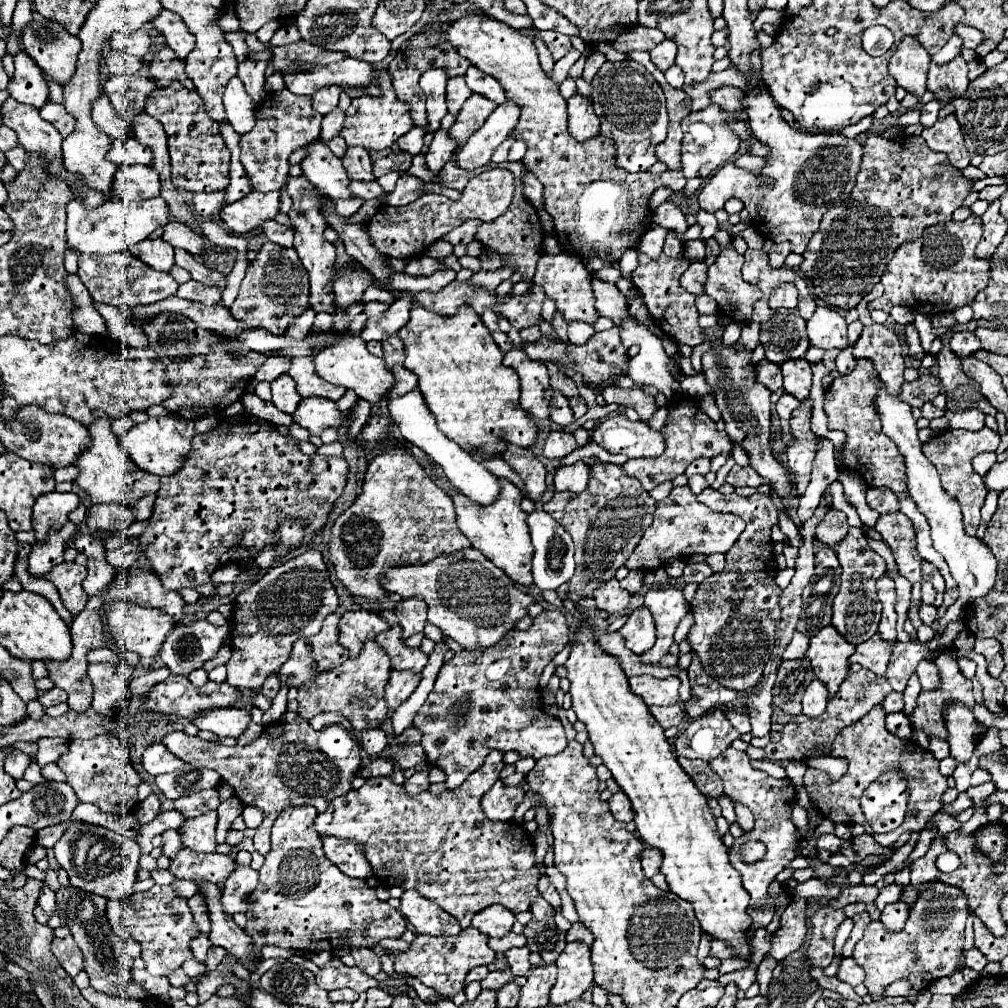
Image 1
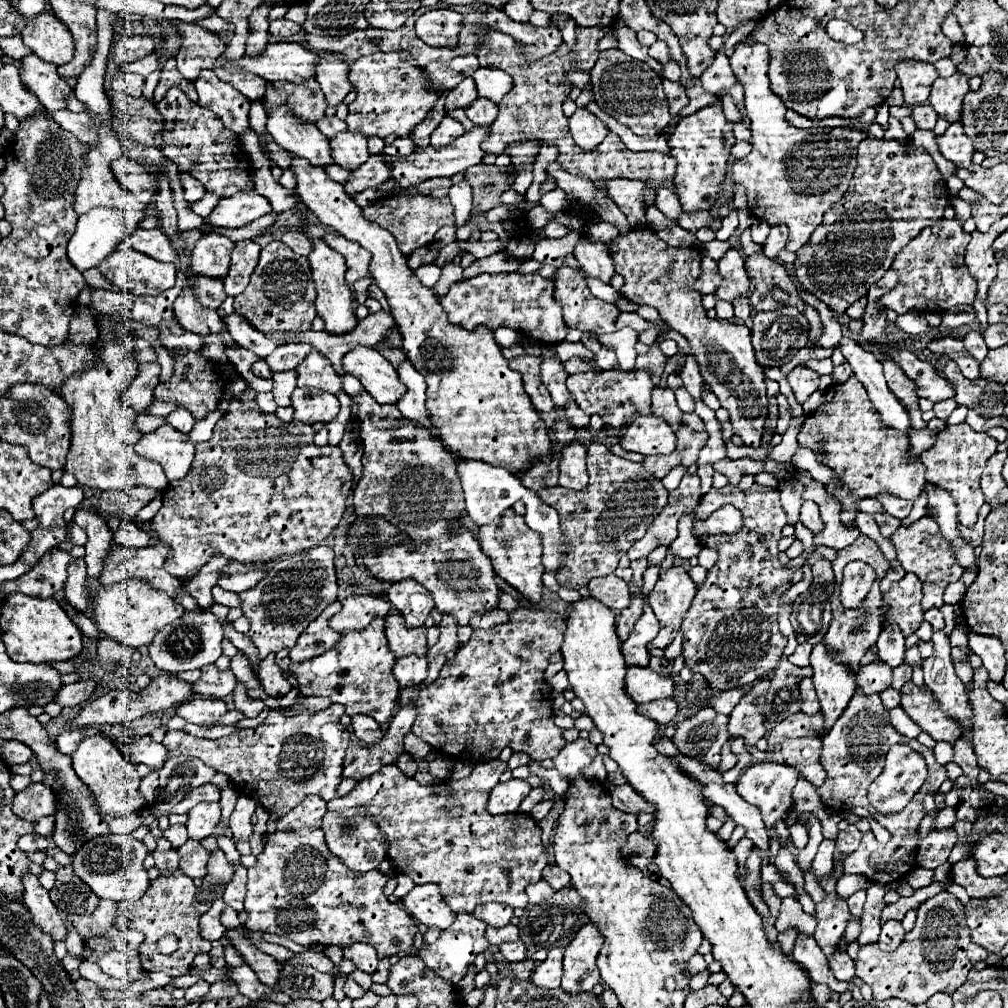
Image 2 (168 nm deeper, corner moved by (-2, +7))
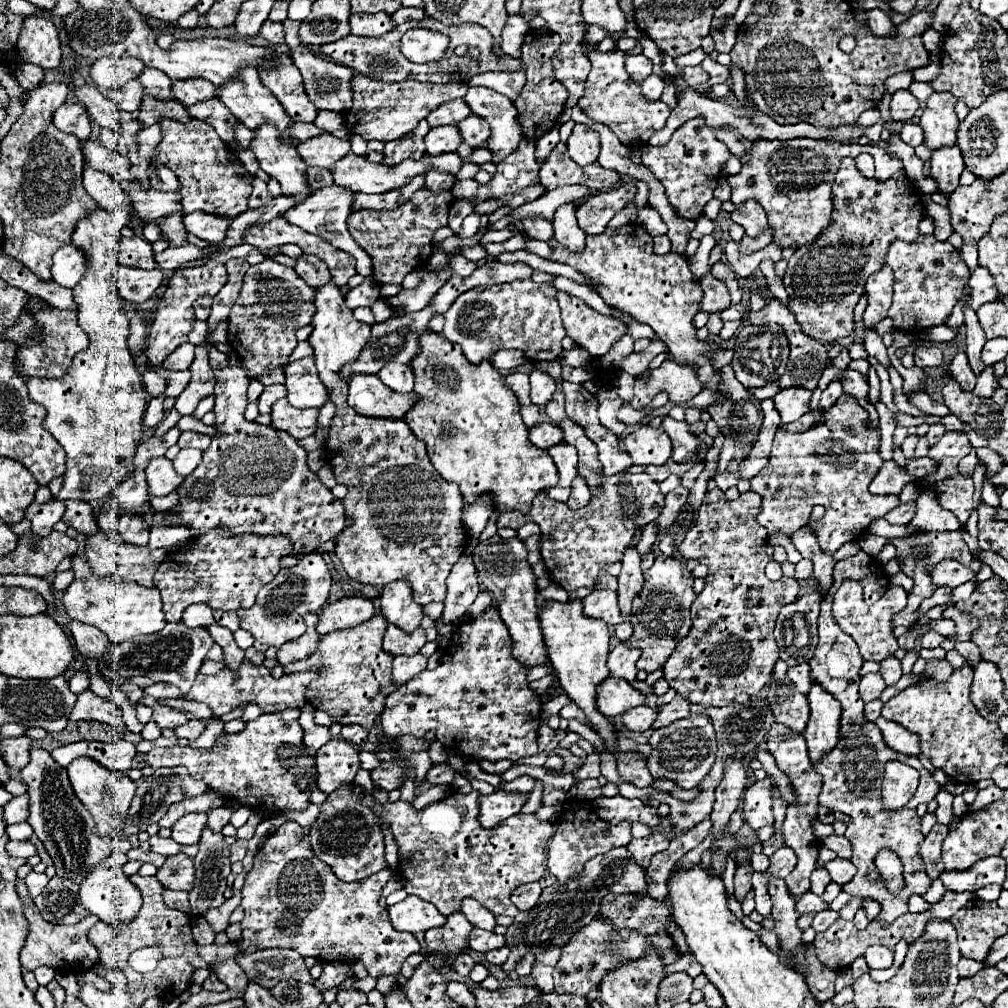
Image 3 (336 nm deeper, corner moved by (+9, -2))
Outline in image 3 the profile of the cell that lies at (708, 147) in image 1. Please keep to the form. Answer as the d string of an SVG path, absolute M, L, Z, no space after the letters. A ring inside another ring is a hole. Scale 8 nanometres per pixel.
M703 117L683 123L671 137L667 145L643 147L643 165L653 173L653 177L665 187L669 205L683 219L699 219L705 203L713 197L715 187L721 179L721 169L729 161L729 149L725 143L715 139L715 129L707 127Z

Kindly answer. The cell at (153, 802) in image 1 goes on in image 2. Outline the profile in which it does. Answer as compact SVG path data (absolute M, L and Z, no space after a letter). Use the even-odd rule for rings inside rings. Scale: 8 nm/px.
M150 772L148 776L142 778L140 792L142 792L142 796L148 802L148 808L154 808L154 792L156 792L156 786L158 786L158 774L156 772Z

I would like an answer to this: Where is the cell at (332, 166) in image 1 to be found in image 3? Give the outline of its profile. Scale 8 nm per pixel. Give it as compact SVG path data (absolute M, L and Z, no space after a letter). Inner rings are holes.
M243 69L243 77L239 77L239 81L227 81L227 85L221 85L219 99L249 129L255 131L261 123L269 121L281 131L285 141L297 145L297 141L287 135L291 117L287 117L283 105L279 105L271 91L267 91L259 81L257 69Z

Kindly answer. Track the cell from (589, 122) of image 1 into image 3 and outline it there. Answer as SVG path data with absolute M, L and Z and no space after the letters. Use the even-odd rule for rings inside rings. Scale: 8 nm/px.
M577 123L569 141L567 141L569 157L575 159L577 165L591 165L599 157L599 133L589 129L587 125Z

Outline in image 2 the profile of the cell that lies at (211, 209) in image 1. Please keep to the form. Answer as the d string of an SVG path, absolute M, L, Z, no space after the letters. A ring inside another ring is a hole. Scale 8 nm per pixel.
M182 174L182 186L184 186L184 192L186 192L184 198L186 198L188 202L198 202L198 200L204 198L204 194L206 194L206 190L200 188L198 180L194 180L192 176Z

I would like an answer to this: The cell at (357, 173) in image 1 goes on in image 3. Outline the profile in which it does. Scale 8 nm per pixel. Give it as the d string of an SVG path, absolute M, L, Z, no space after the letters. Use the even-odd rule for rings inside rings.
M325 131L319 137L311 137L297 145L299 157L303 157L307 165L315 165L315 167L331 167L335 161L345 157L349 149L351 149L349 141L337 139L335 135Z

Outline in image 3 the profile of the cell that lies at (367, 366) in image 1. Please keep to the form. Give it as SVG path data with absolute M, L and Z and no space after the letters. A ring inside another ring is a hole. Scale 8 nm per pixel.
M351 375L347 401L355 413L365 417L403 419L419 397L415 393L401 395L391 391L377 375Z

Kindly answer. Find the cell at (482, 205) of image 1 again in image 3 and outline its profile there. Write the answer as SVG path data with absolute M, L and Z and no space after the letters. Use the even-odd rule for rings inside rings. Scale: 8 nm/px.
M427 187L419 189L409 201L393 211L353 211L347 219L347 229L357 245L361 245L375 261L373 277L385 285L401 285L403 277L427 263L433 253L433 233L447 225L449 205L453 193L429 193Z

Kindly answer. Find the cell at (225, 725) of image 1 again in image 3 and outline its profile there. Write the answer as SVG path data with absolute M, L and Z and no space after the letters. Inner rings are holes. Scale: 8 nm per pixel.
M143 693L141 703L153 709L151 719L153 719L161 729L165 729L165 727L171 727L171 729L173 729L173 727L183 725L183 723L189 721L189 715L187 715L187 713L177 711L177 709L171 709L171 707L167 707L167 705L161 705L161 703L157 703L157 699L153 699L153 697L147 695L147 693Z

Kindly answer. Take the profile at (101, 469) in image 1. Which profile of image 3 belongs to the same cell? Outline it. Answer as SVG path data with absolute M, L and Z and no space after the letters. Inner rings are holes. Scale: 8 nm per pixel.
M97 209L89 217L81 219L73 233L73 245L77 249L83 249L83 255L87 257L87 271L81 277L81 281L73 287L73 297L77 305L79 315L79 327L89 337L89 347L75 355L71 369L65 377L37 378L32 377L27 381L29 397L31 401L45 405L47 415L43 421L43 427L61 443L61 447L67 453L67 471L63 475L65 483L63 489L55 499L67 501L67 499L81 499L81 501L93 501L101 499L107 493L113 493L127 477L133 473L133 457L137 445L143 441L143 413L149 401L149 393L145 393L143 379L135 369L133 357L127 349L127 337L129 337L129 319L123 309L125 299L119 297L119 289L115 285L115 269L119 269L119 239L121 229L127 225L129 215L123 211L107 211Z

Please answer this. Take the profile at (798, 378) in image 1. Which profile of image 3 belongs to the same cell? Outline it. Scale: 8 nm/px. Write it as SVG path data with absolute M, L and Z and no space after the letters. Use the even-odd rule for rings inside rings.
M789 387L779 391L773 397L773 403L777 407L777 411L781 413L781 421L783 425L797 421L799 417L803 417L805 413L811 411L809 407L809 399L811 399L811 391L807 389L797 389L797 387Z

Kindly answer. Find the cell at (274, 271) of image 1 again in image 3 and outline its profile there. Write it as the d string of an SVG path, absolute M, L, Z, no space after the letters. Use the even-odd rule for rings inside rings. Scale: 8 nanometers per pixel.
M273 259L249 269L243 279L239 299L229 315L229 345L241 359L249 377L263 375L265 369L285 367L297 345L295 331L311 323L315 315L315 289L309 287L293 269Z

